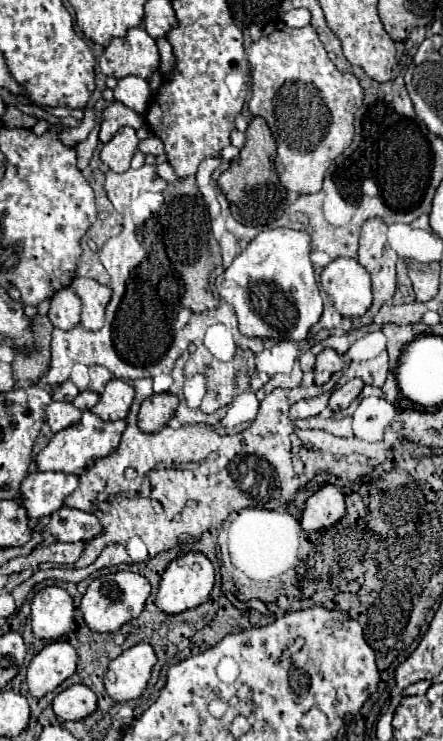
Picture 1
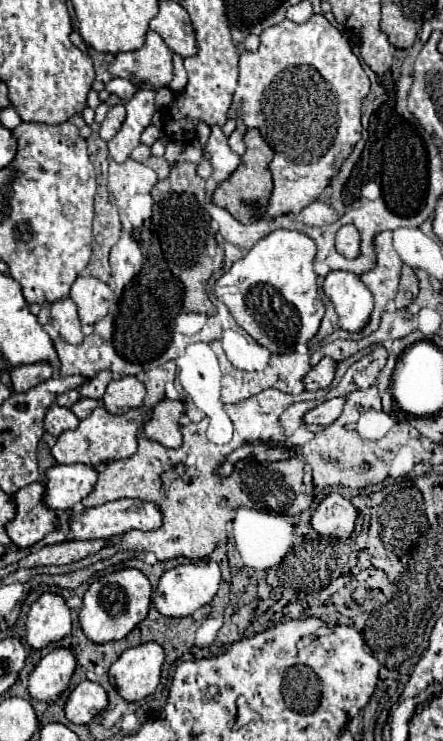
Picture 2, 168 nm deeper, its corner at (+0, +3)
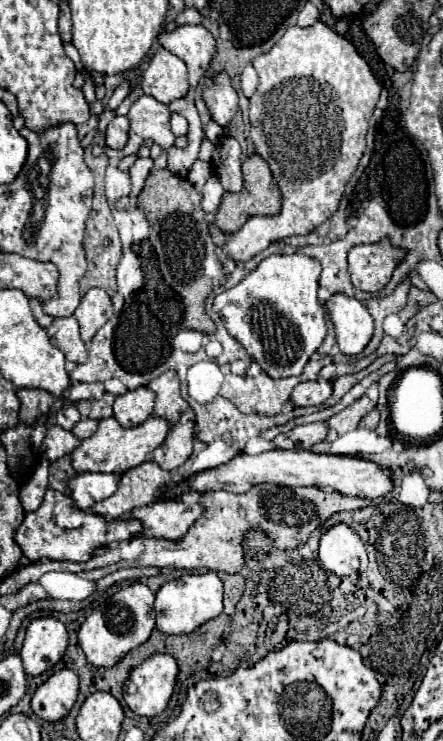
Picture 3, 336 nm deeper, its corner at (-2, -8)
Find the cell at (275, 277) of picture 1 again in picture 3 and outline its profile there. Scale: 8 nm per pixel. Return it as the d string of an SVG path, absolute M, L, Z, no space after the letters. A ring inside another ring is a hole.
M300 252L272 254L248 272L240 284L214 298L214 312L220 314L226 330L272 378L300 376L308 358L324 342L326 314L316 296L320 270L320 262L312 256Z

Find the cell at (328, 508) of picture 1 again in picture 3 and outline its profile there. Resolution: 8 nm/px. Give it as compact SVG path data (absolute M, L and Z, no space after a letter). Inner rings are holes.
M344 522L330 526L320 536L318 554L320 554L322 566L336 576L356 574L356 572L366 570L368 566L364 542L354 532L354 528Z

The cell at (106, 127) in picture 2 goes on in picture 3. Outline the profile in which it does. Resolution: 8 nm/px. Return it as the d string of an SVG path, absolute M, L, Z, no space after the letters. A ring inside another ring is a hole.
M116 116L106 130L106 146L108 148L124 148L128 140L128 118Z

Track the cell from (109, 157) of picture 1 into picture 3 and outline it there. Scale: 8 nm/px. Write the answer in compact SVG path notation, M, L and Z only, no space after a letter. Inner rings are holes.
M140 96L132 104L132 108L128 112L128 120L130 120L128 144L121 150L95 145L93 147L94 156L104 153L108 154L110 158L122 160L130 154L138 154L140 146L148 138L152 138L162 148L170 148L176 140L176 136L170 132L170 110L168 110L168 106L158 102L152 96Z

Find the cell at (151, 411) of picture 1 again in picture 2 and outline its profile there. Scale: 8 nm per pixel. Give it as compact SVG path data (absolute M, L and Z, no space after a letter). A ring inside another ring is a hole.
M164 399L160 401L154 411L152 419L146 423L146 437L150 441L156 441L164 447L176 449L182 445L182 431L180 431L180 417L184 413L184 403L182 401L172 401Z

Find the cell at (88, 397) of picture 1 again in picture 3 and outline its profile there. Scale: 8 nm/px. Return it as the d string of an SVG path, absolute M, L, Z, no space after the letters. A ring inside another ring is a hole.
M82 418L74 428L72 428L72 432L80 438L80 440L84 440L84 438L88 438L88 436L92 436L94 432L96 432L96 428L98 428L98 420L92 420L92 418Z

